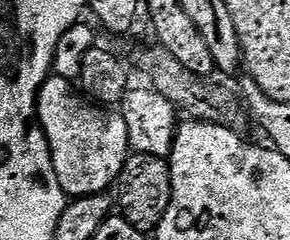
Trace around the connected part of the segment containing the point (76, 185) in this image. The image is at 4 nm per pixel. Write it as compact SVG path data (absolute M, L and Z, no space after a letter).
M47 77L38 92L36 118L50 145L56 179L60 179L60 187L70 199L107 192L117 182L132 152L128 127L121 112L99 107L87 100L75 86L74 89L62 77Z

